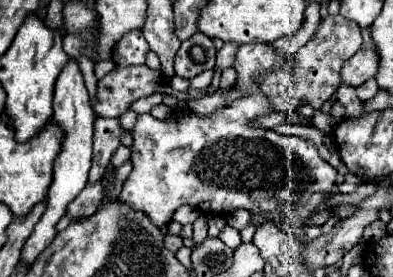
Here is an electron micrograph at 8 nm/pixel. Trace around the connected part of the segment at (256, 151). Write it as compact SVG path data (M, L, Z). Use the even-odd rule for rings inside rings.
M252 42L242 44L236 52L234 68L238 72L236 90L242 94L228 106L222 106L210 114L192 114L192 110L172 112L168 118L158 120L152 114L138 114L138 120L132 128L134 146L132 146L132 164L134 170L124 182L120 192L120 200L128 202L134 210L142 210L150 216L156 226L168 226L172 214L182 204L192 204L202 212L228 216L238 208L260 214L260 222L256 226L264 226L266 222L274 222L274 226L284 228L284 222L292 220L294 238L302 240L306 236L306 220L314 216L320 206L330 198L330 192L336 186L336 168L332 168L314 148L312 142L306 142L298 136L278 134L270 128L258 128L252 124L252 114L270 114L270 98L262 92L260 80L262 74L276 72L282 66L290 64L288 54L278 52L270 42ZM276 210L282 210L282 216L274 216Z

